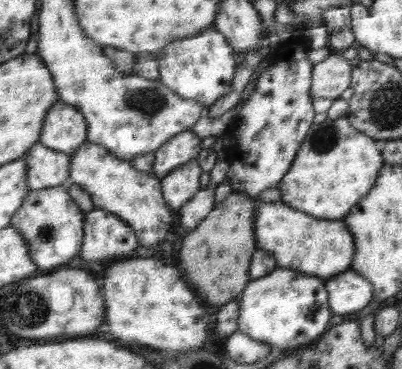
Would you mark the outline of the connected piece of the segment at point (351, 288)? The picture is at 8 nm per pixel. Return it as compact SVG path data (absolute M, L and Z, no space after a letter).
M350 268L340 275L325 280L330 295L330 304L339 318L348 313L358 312L374 300L374 288L365 276Z

